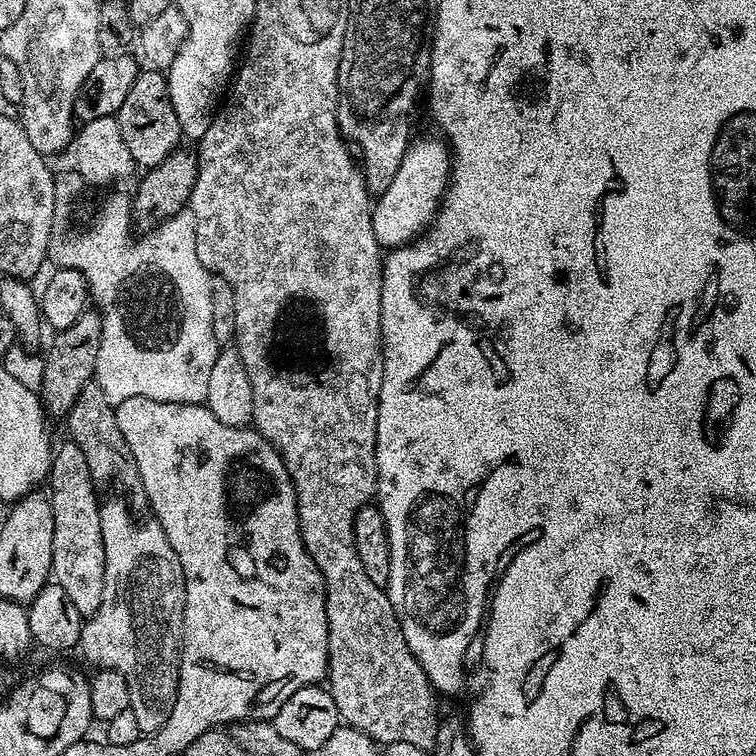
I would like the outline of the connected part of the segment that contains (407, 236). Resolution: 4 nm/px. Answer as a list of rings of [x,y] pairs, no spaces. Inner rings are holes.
[[[413,139],[408,145],[406,154],[402,158],[402,166],[398,166],[398,174],[394,174],[394,182],[385,192],[379,193],[372,209],[372,225],[376,241],[385,249],[399,248],[421,235],[432,223],[448,187],[450,179],[450,149],[443,139],[416,140]]]

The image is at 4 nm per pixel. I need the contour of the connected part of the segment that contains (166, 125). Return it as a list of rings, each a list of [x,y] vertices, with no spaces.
[[[144,70],[137,76],[126,102],[122,102],[116,121],[122,126],[122,139],[130,149],[130,158],[141,169],[157,168],[170,153],[181,147],[182,133],[178,114],[174,114],[174,102],[170,102],[168,77],[160,70]]]

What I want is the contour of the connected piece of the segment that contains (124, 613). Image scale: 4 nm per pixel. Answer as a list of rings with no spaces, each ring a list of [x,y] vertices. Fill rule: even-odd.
[[[104,500],[100,506],[100,525],[106,550],[106,574],[104,575],[104,589],[102,590],[102,602],[95,615],[84,625],[84,633],[80,635],[79,647],[84,648],[84,656],[90,663],[96,664],[97,669],[121,672],[126,678],[126,686],[130,690],[130,708],[134,718],[138,718],[138,730],[141,734],[157,732],[167,723],[172,714],[172,707],[176,704],[176,694],[180,691],[180,641],[182,639],[182,617],[184,614],[184,571],[178,562],[178,554],[170,546],[164,531],[155,522],[139,524],[132,517],[132,512],[120,500]]]

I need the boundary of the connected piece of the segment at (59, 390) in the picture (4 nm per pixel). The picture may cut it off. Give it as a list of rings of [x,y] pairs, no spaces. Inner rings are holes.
[[[85,310],[78,322],[74,322],[74,326],[66,326],[66,330],[56,332],[53,337],[48,356],[43,357],[44,373],[38,395],[49,417],[64,418],[82,394],[83,388],[91,383],[96,375],[98,350],[102,346],[102,318],[99,311]]]

